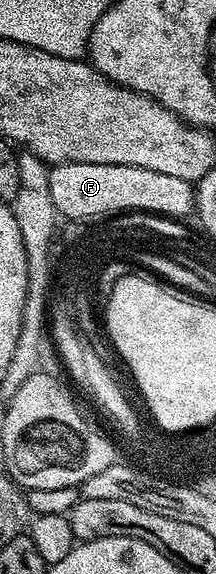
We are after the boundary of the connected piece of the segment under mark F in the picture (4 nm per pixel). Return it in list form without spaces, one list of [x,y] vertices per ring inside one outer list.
[[[61,162],[50,167],[51,175],[49,176],[49,196],[53,196],[53,204],[60,215],[72,218],[75,222],[87,222],[90,218],[106,218],[122,215],[128,212],[146,212],[152,215],[162,216],[166,219],[183,220],[188,213],[189,215],[195,209],[195,186],[185,180],[180,180],[177,176],[164,176],[161,172],[153,172],[149,168],[137,168],[136,166],[118,166],[117,164],[85,164],[84,162]]]

